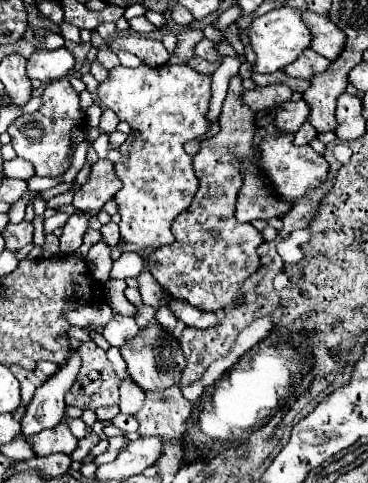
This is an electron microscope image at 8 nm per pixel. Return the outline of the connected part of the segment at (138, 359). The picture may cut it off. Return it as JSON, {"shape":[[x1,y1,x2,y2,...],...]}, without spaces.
{"shape":[[149,322,145,328,139,330,137,336,129,338,125,346,121,346,121,356,127,362,129,376,143,390,155,390,155,392,173,386,181,378,181,372,187,364,179,342,159,322]]}

